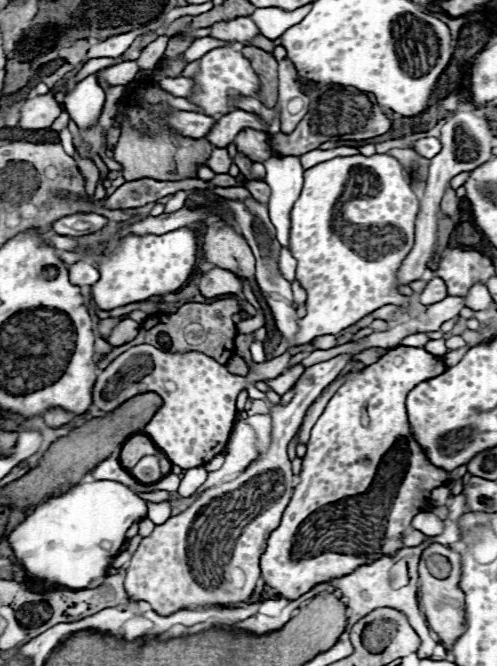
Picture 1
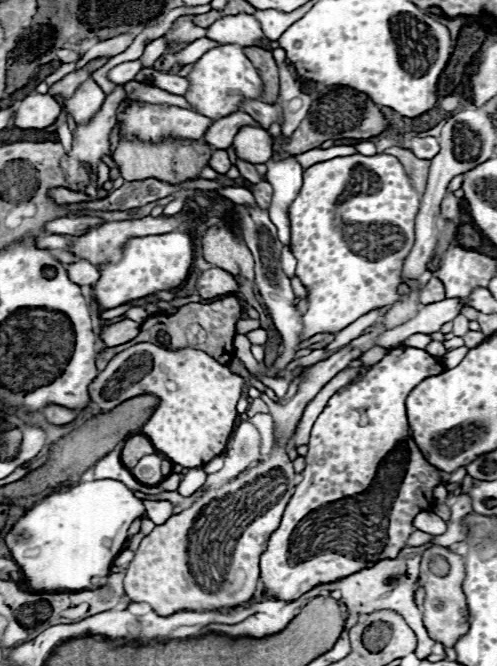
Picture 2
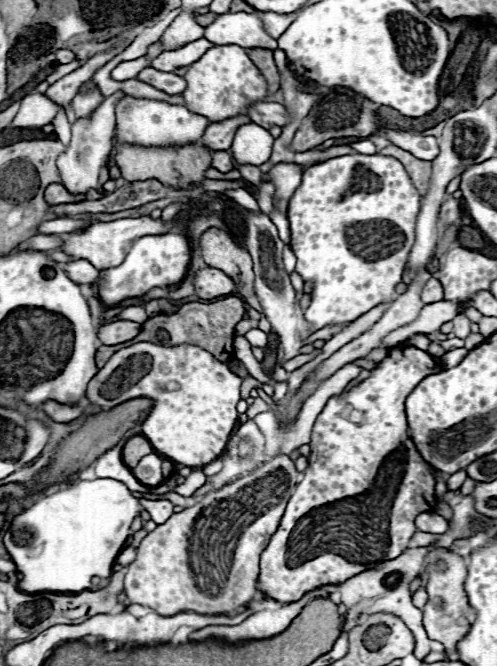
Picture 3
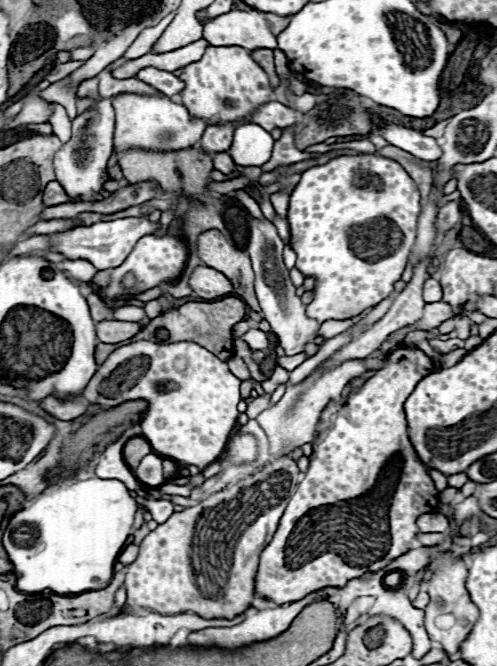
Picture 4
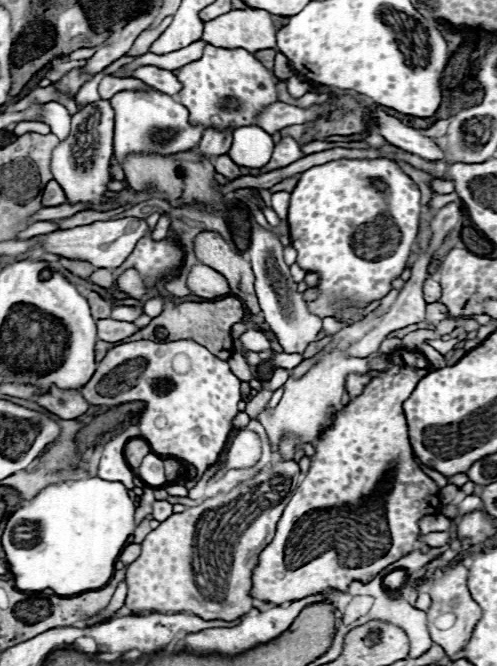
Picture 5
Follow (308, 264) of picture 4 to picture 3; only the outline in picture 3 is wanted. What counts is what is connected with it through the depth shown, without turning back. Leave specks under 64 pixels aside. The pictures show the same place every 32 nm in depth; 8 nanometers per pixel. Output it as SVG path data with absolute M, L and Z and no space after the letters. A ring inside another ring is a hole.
M350 154L330 158L302 172L302 182L288 206L292 230L290 248L298 258L296 272L304 282L312 282L312 302L306 308L306 320L314 330L320 330L326 324L352 322L370 308L396 298L394 288L402 280L402 272L414 244L418 212L420 194L396 158L382 154Z

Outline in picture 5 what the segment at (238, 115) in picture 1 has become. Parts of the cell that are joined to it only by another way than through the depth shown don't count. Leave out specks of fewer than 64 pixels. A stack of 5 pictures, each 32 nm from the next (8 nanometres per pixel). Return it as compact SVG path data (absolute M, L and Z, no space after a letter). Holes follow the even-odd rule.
M208 128L208 130L204 130L204 136L198 144L198 152L200 152L200 156L208 156L208 158L222 156L222 154L228 154L230 144L232 144L230 132L218 132L214 128Z

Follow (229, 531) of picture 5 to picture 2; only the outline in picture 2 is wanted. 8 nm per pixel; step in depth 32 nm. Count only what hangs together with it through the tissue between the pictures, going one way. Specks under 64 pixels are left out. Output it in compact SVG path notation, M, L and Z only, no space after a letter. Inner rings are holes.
M280 444L268 460L248 470L246 476L238 476L222 488L208 490L190 508L182 510L180 514L172 514L140 542L134 560L126 568L124 590L128 600L150 604L160 616L170 616L180 610L234 610L248 602L254 596L260 578L260 554L266 550L270 534L280 526L280 518L294 492L294 486L296 472L292 460L284 452L284 446Z

